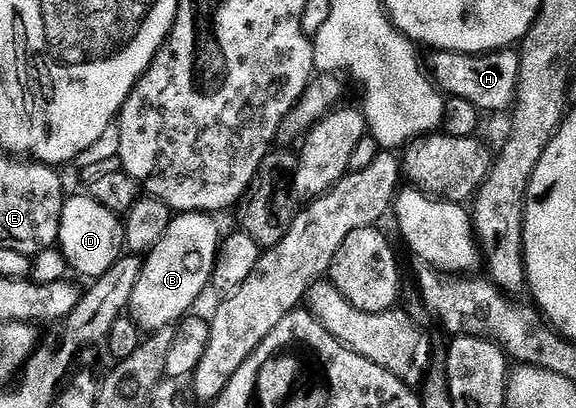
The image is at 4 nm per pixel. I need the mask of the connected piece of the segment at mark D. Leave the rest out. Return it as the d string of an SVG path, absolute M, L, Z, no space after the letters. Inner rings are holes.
M68 196L63 202L63 210L59 213L59 240L57 248L72 270L83 277L99 278L121 256L121 242L123 240L123 225L120 214L101 207L92 197Z

